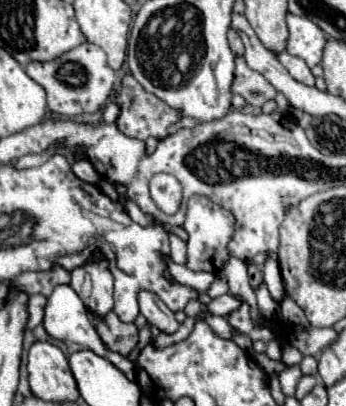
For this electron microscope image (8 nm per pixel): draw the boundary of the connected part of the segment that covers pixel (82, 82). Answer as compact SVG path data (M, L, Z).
M82 43L52 61L32 61L26 65L26 73L44 87L48 109L66 117L98 111L110 97L116 79L116 73L106 63L106 53L92 43Z

